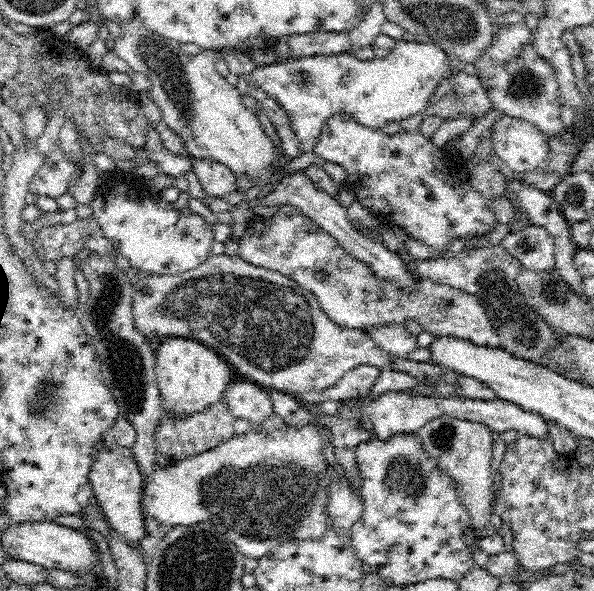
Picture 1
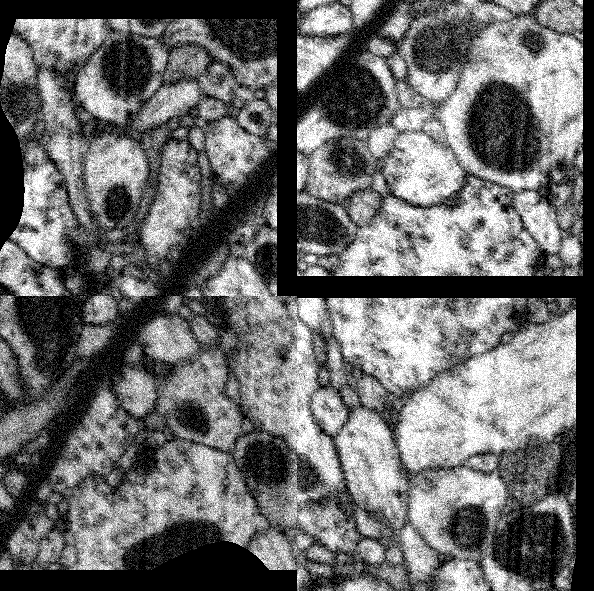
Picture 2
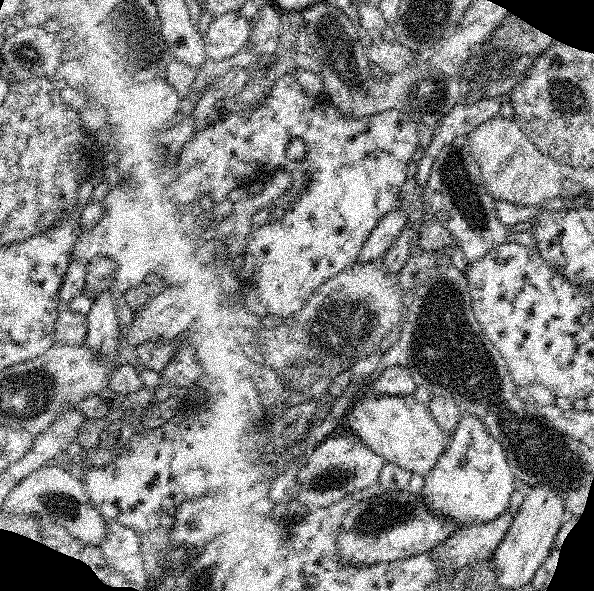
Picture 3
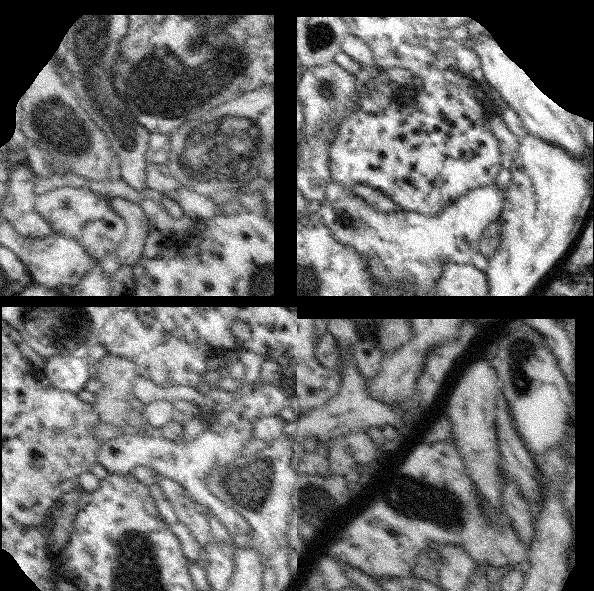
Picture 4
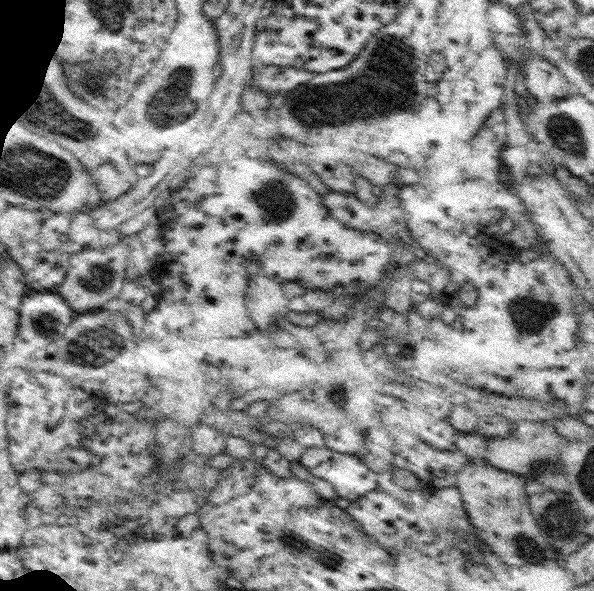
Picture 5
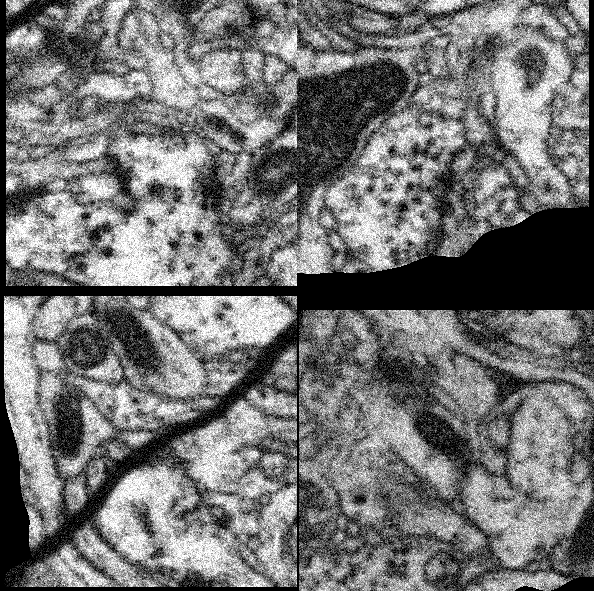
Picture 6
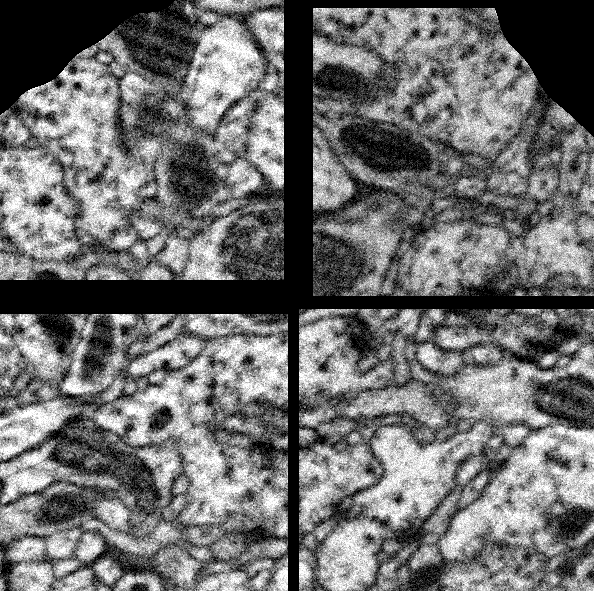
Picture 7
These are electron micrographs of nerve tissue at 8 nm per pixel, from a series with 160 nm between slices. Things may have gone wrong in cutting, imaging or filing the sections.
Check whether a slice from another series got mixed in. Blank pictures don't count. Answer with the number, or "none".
2

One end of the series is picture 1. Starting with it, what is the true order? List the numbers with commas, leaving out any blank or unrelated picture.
1, 7, 3, 6, 5, 4

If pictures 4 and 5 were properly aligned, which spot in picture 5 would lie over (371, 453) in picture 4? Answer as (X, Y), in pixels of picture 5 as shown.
(434, 293)

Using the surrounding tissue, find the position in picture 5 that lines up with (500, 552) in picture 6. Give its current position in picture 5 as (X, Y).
(532, 3)

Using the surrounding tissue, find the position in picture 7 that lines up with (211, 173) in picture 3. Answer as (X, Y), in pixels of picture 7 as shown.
(320, 478)

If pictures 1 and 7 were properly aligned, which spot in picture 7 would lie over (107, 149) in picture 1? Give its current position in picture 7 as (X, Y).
(535, 289)

